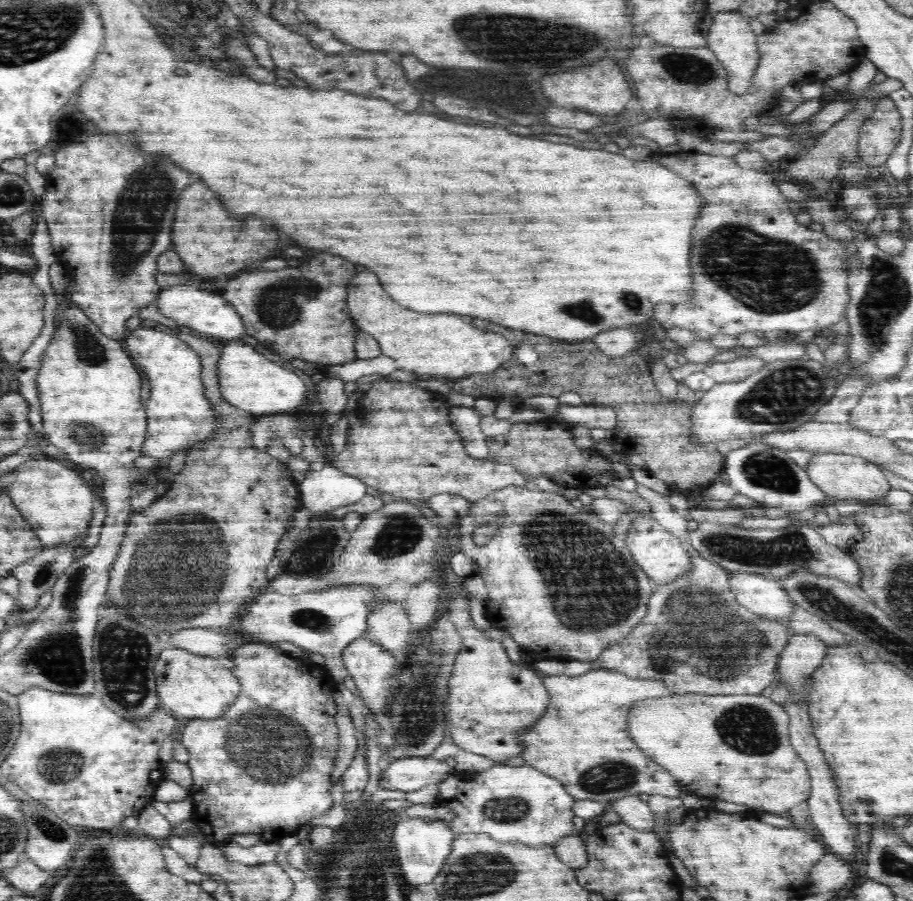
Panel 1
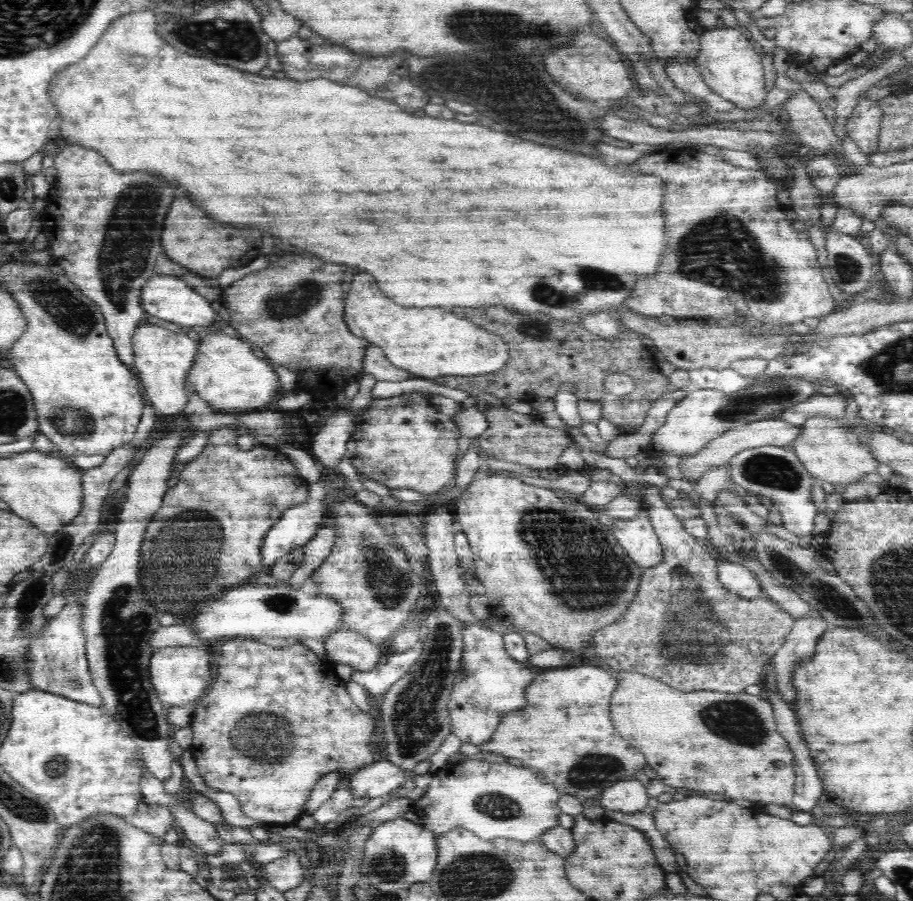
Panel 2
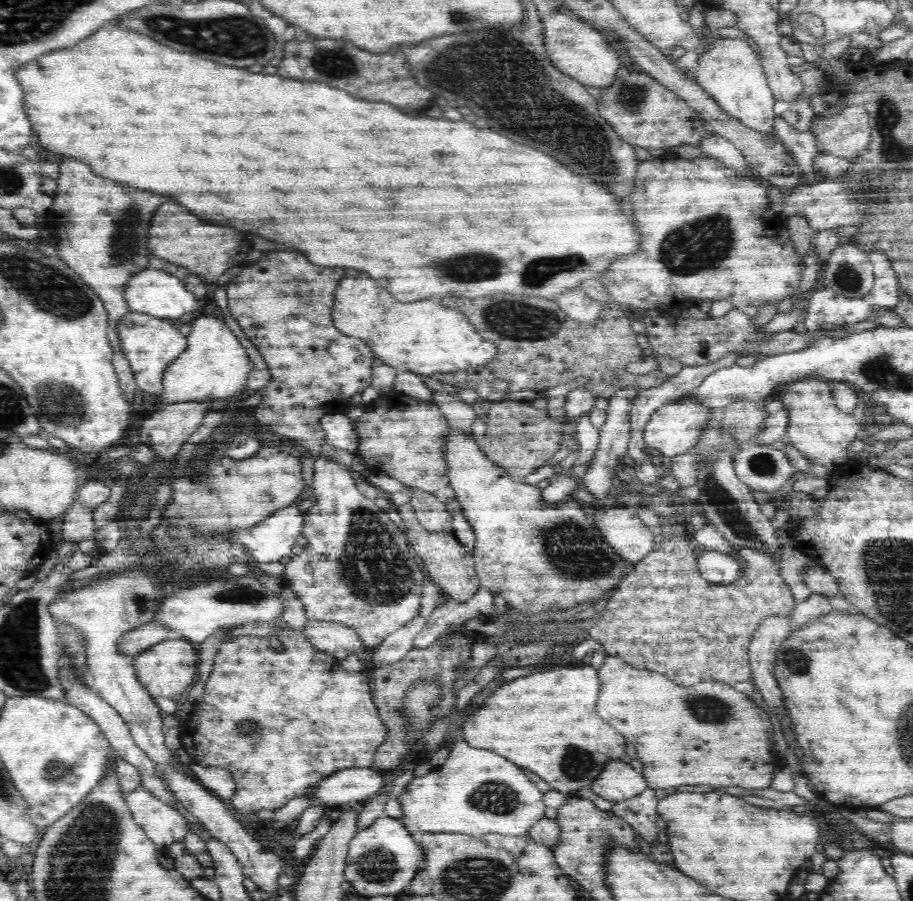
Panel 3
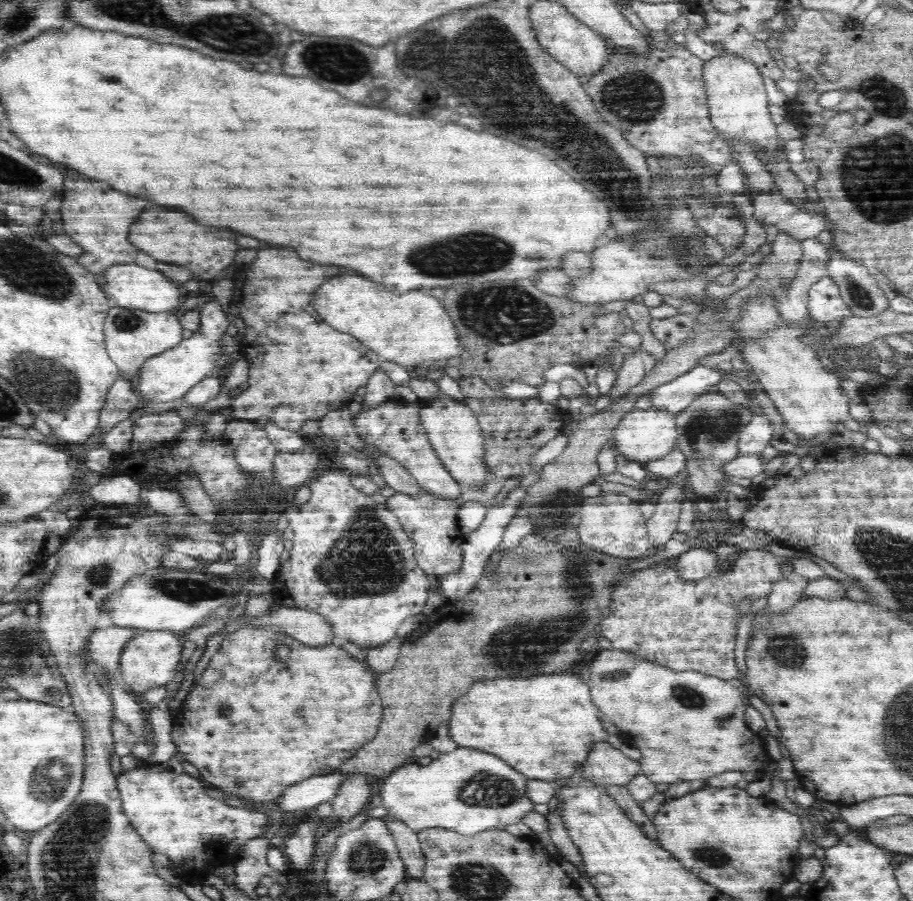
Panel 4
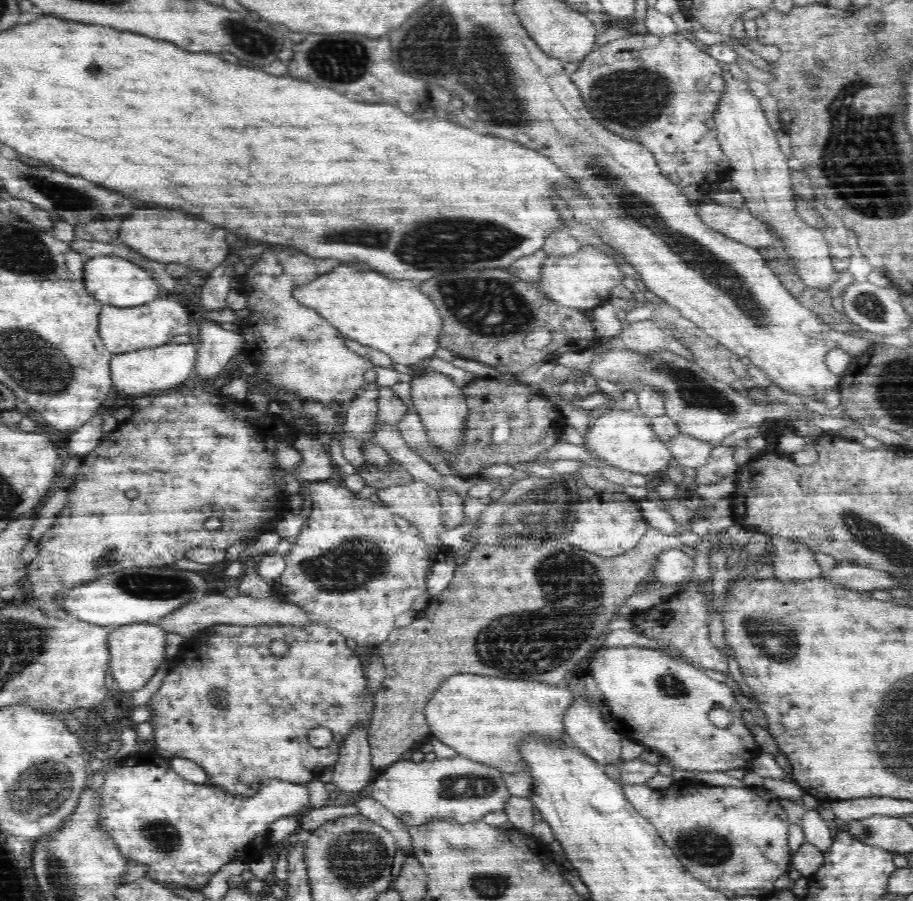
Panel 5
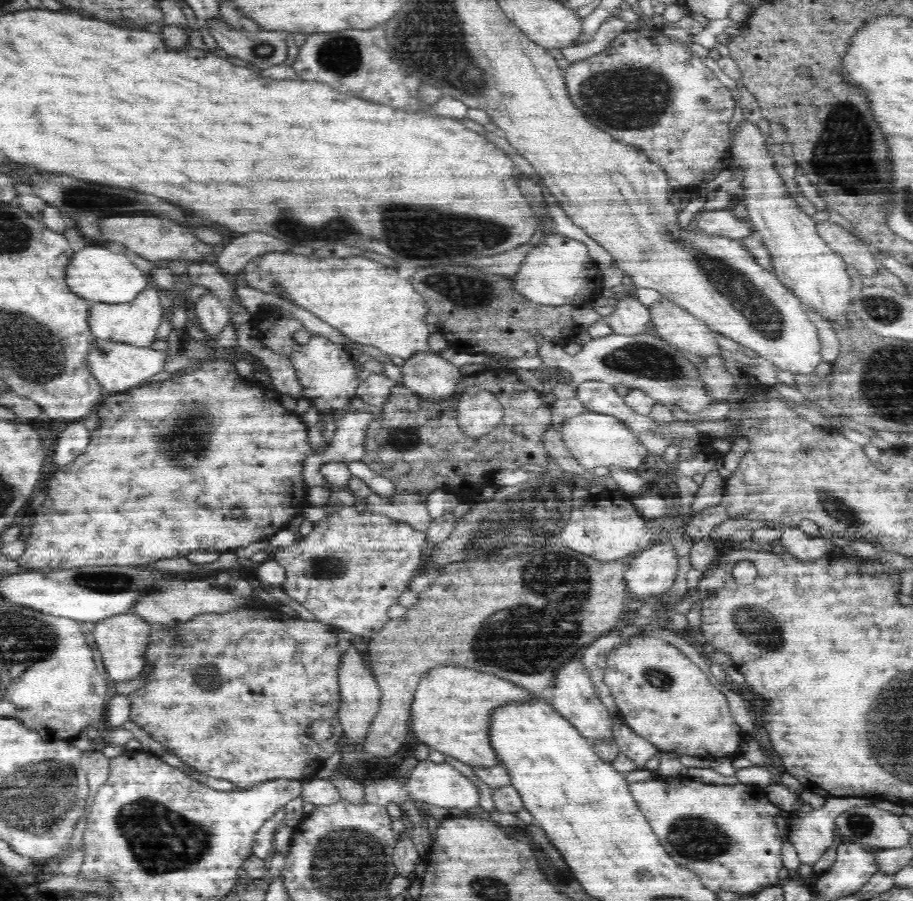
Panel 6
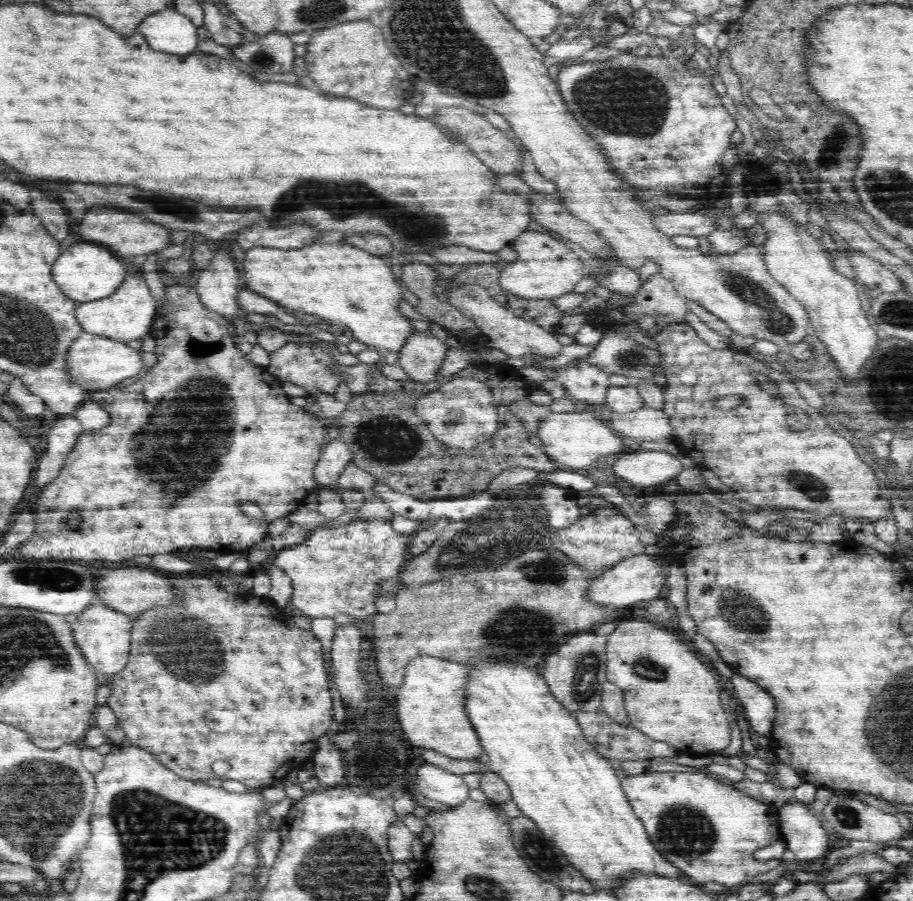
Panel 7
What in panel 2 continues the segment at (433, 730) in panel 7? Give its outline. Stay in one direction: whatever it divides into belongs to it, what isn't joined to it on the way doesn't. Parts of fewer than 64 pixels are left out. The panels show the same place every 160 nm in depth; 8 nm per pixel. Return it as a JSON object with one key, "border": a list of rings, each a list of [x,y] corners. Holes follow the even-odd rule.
{"border":[[[590,664],[546,670],[544,674],[538,674],[538,678],[526,690],[524,696],[528,698],[528,704],[512,712],[506,712],[491,740],[482,742],[478,747],[482,751],[516,758],[521,760],[524,766],[536,771],[540,770],[561,795],[571,795],[580,801],[596,798],[603,794],[604,788],[622,780],[623,777],[634,777],[636,772],[644,770],[646,766],[646,758],[634,746],[626,744],[626,740],[614,730],[614,724],[610,720],[610,696],[614,695],[614,688],[618,688],[618,682],[610,671],[604,671],[600,666],[590,666]],[[580,752],[582,752],[582,768],[586,768],[586,772],[568,774],[570,768],[576,764]]]}

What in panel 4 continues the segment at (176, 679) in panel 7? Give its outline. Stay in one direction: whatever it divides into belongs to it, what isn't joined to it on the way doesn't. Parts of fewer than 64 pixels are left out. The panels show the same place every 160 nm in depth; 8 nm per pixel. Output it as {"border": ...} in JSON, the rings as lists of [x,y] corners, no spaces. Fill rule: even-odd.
{"border":[[[253,626],[240,628],[236,634],[232,632],[231,635],[228,634],[222,640],[220,650],[217,650],[216,654],[212,656],[204,676],[198,680],[198,684],[190,692],[188,700],[184,702],[184,720],[182,720],[182,724],[176,722],[173,726],[174,732],[172,732],[176,748],[180,752],[180,756],[177,757],[196,766],[202,776],[202,782],[206,782],[208,786],[222,791],[226,796],[232,796],[238,801],[248,801],[254,804],[270,803],[283,796],[282,790],[286,786],[308,780],[311,776],[327,775],[336,771],[336,768],[340,768],[349,758],[356,756],[357,750],[362,748],[364,744],[374,740],[383,718],[383,705],[375,686],[375,678],[371,670],[368,670],[368,666],[364,666],[364,663],[358,662],[355,658],[350,658],[340,646],[328,646],[327,644],[310,646],[302,644],[299,640],[287,634],[280,634],[280,632],[274,634],[272,630],[257,629]],[[280,640],[288,644],[291,649],[292,666],[284,666],[284,662],[276,660],[270,654],[274,644],[280,642]]]}

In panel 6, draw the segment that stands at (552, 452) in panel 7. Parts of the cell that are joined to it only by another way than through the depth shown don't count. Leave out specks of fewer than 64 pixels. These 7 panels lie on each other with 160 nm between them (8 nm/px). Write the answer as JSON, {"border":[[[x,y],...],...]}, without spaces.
{"border":[[[587,410],[578,416],[566,418],[562,422],[564,425],[564,445],[572,453],[575,460],[578,460],[584,468],[593,471],[598,467],[620,467],[624,470],[636,470],[646,462],[650,452],[640,439],[632,433],[631,428],[627,427],[624,422],[607,414],[600,414]]]}

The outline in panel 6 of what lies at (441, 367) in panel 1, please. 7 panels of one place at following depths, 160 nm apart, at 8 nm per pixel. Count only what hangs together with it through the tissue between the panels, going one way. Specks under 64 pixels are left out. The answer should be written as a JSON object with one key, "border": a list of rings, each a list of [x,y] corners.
{"border":[[[270,252],[258,258],[252,258],[243,270],[248,286],[266,294],[284,295],[284,298],[318,316],[330,326],[346,335],[350,341],[375,346],[391,358],[401,362],[414,356],[414,352],[430,352],[431,319],[428,307],[422,296],[412,288],[408,280],[398,276],[397,268],[380,266],[372,260],[354,256],[354,258],[324,258],[312,260],[306,256],[288,256],[282,252]]]}

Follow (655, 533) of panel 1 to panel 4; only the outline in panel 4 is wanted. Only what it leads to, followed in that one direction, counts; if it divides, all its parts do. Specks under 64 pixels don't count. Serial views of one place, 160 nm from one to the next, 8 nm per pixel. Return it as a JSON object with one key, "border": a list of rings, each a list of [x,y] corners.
{"border":[[[604,494],[592,498],[584,497],[580,506],[580,524],[575,537],[584,546],[600,550],[612,556],[643,556],[650,550],[650,535],[646,530],[646,519],[642,516],[639,503],[628,496]]]}

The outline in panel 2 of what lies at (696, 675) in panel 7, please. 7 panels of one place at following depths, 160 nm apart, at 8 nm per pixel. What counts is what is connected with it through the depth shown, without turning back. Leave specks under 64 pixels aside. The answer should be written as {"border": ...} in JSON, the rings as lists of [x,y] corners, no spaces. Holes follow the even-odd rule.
{"border":[[[636,672],[612,675],[620,682],[611,700],[612,722],[618,734],[646,756],[648,764],[654,772],[658,772],[662,782],[702,793],[726,794],[730,798],[744,799],[754,804],[792,807],[796,786],[794,753],[778,733],[774,709],[768,699],[746,692],[681,692],[660,680]],[[774,762],[783,762],[783,766],[775,767]]]}

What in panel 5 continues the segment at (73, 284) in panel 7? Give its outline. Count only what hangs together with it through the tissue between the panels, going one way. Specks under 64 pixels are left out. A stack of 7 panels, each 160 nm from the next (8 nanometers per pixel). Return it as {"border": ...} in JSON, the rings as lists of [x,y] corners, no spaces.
{"border":[[[116,256],[90,258],[84,264],[83,286],[86,287],[86,292],[99,300],[100,303],[122,308],[148,304],[150,300],[156,300],[156,298],[165,295],[150,273],[137,264]]]}

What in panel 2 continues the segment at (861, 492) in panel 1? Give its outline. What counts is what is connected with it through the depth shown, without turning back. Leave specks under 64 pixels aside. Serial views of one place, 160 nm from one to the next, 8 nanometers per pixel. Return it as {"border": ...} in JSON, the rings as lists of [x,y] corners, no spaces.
{"border":[[[810,416],[799,427],[799,434],[792,442],[797,457],[808,472],[821,482],[848,486],[860,482],[866,474],[876,473],[879,463],[871,451],[859,441],[856,432],[850,432],[843,421],[832,416]]]}

